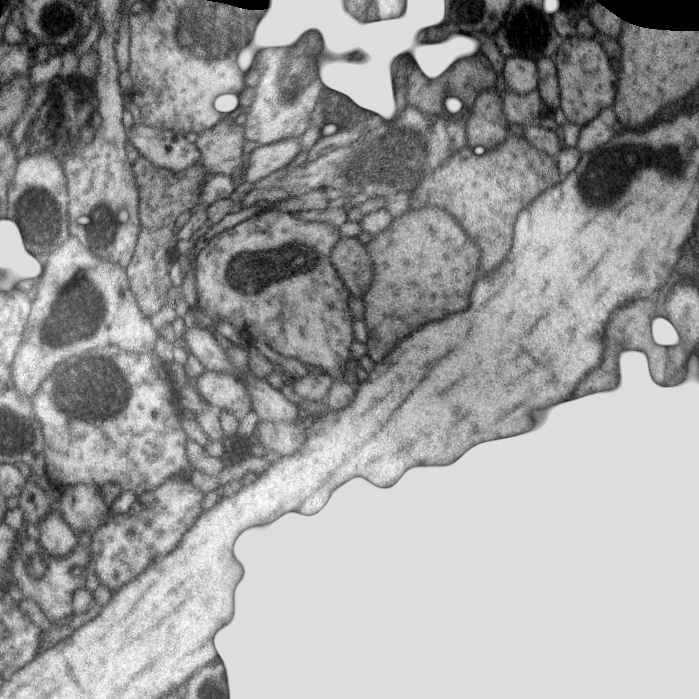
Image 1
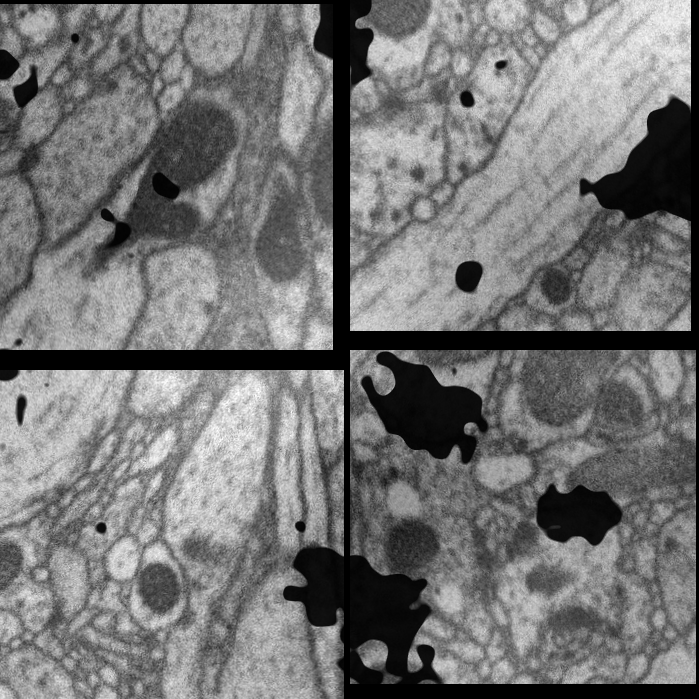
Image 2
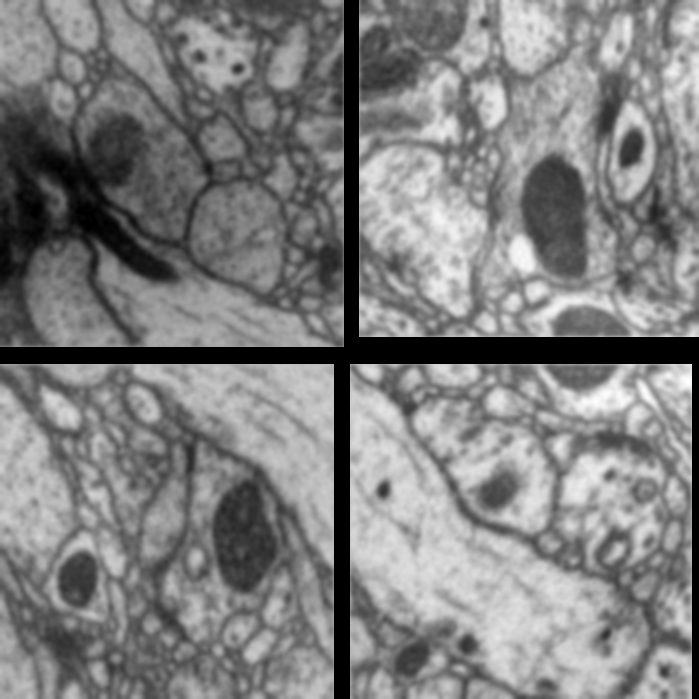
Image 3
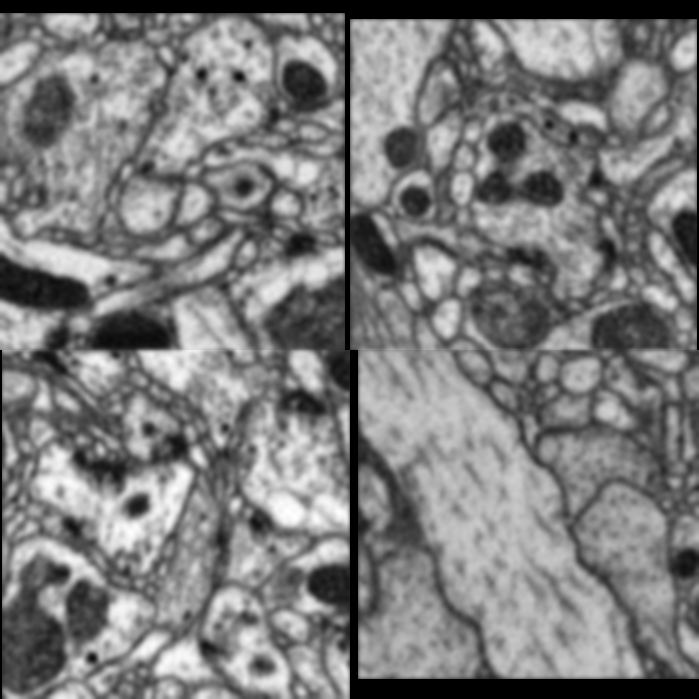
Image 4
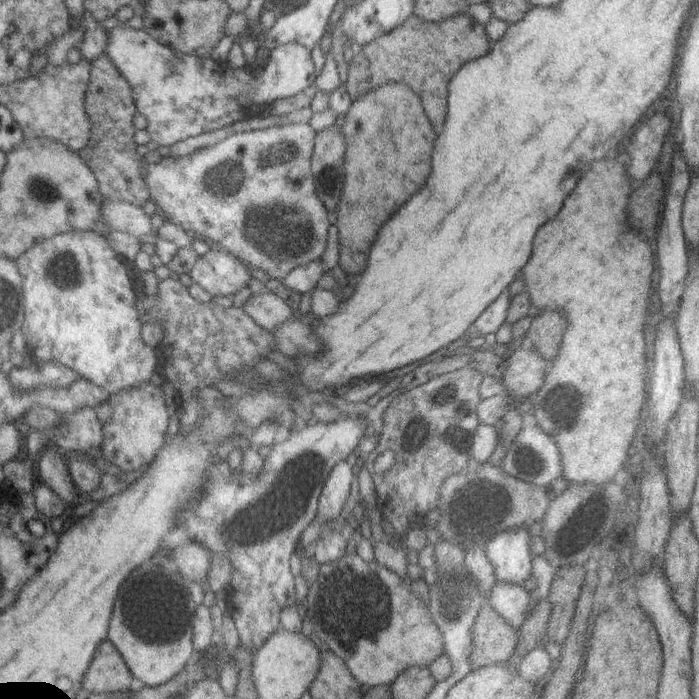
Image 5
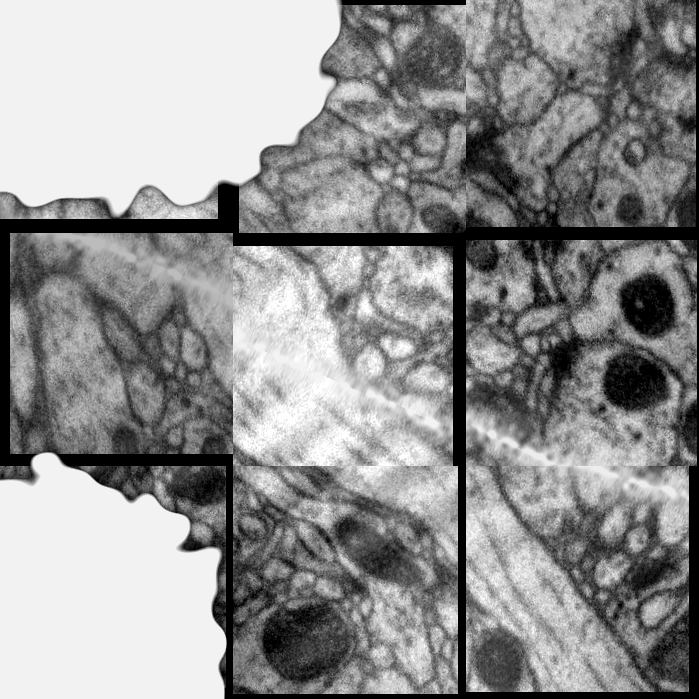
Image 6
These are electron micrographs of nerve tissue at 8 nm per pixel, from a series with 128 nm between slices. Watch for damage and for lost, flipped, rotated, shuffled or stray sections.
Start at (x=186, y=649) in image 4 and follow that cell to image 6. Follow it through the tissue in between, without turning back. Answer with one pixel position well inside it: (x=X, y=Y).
(x=537, y=318)

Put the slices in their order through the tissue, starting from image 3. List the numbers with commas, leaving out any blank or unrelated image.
3, 2, 1, 6, 5, 4

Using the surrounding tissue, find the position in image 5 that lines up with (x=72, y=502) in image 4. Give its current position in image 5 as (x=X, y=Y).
(x=269, y=95)

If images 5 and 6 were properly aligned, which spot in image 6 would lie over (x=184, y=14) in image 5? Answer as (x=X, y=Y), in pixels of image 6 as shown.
(x=522, y=76)

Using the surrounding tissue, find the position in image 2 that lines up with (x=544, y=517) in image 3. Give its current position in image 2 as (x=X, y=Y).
(x=447, y=173)

